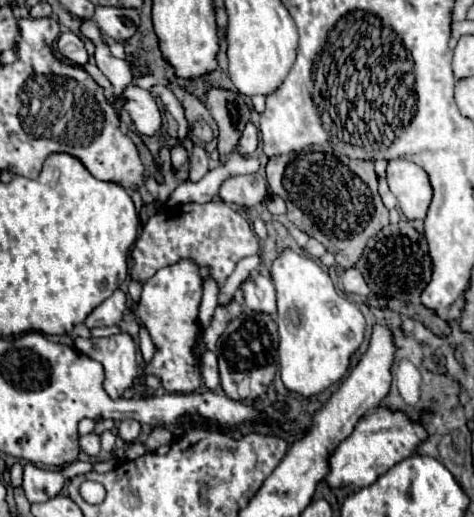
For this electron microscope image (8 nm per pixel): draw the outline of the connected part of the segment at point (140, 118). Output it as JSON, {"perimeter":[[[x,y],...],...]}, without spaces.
{"perimeter":[[[126,86],[124,92],[118,96],[124,100],[124,110],[130,114],[132,122],[136,124],[140,134],[154,134],[160,128],[160,110],[152,94],[138,86]]]}

